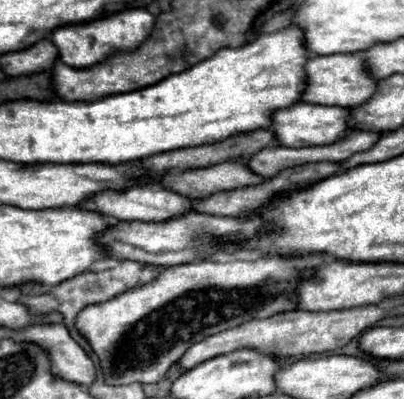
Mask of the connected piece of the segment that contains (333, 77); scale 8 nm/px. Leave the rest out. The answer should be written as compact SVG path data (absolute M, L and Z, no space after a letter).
M352 53L352 55L312 55L308 57L304 65L306 73L306 89L300 97L304 103L314 103L314 105L330 105L330 107L352 107L352 105L362 105L370 95L372 89L376 89L376 79L368 73L364 67L362 55Z

